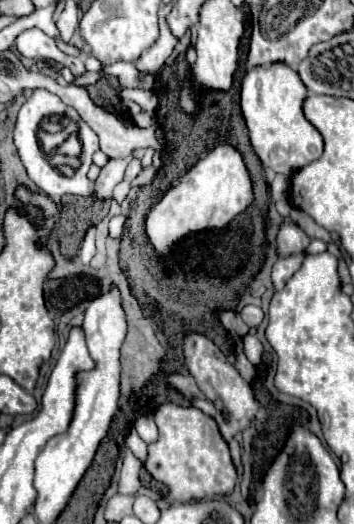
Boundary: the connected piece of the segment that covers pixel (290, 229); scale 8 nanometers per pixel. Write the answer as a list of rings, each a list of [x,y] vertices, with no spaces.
[[[283,220],[281,226],[279,226],[275,242],[277,242],[277,254],[279,254],[279,258],[287,258],[291,254],[305,252],[305,248],[309,246],[311,238],[305,234],[305,230],[299,224]]]

